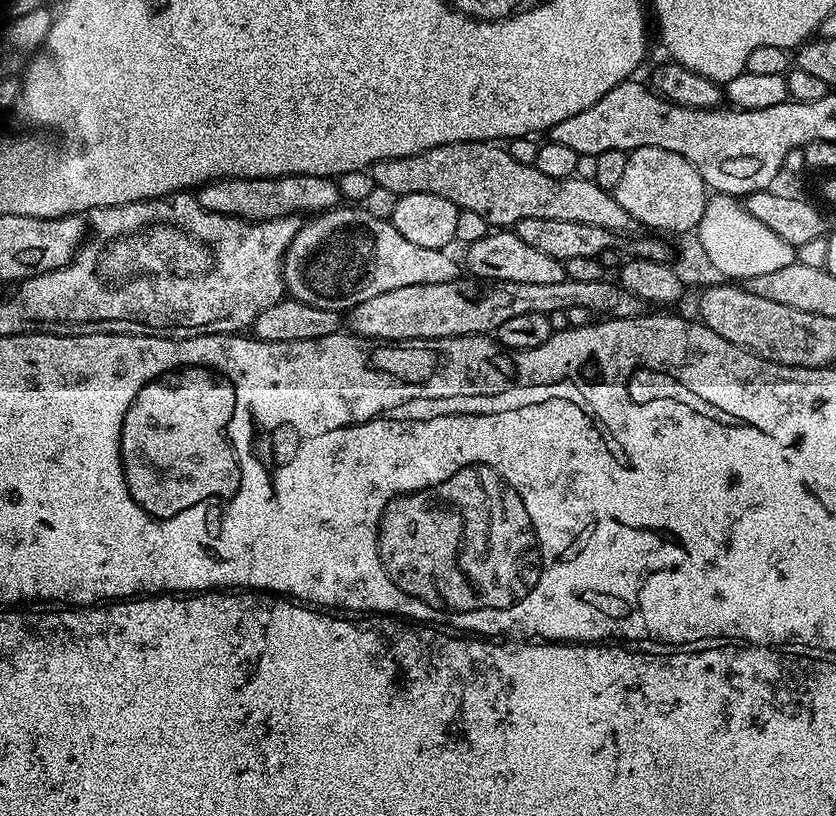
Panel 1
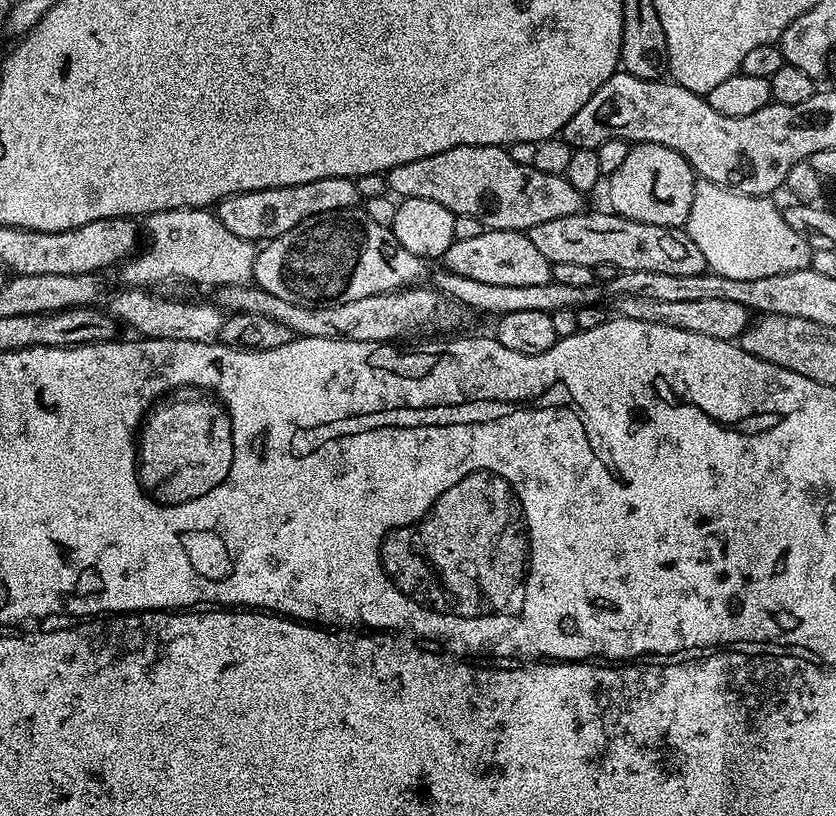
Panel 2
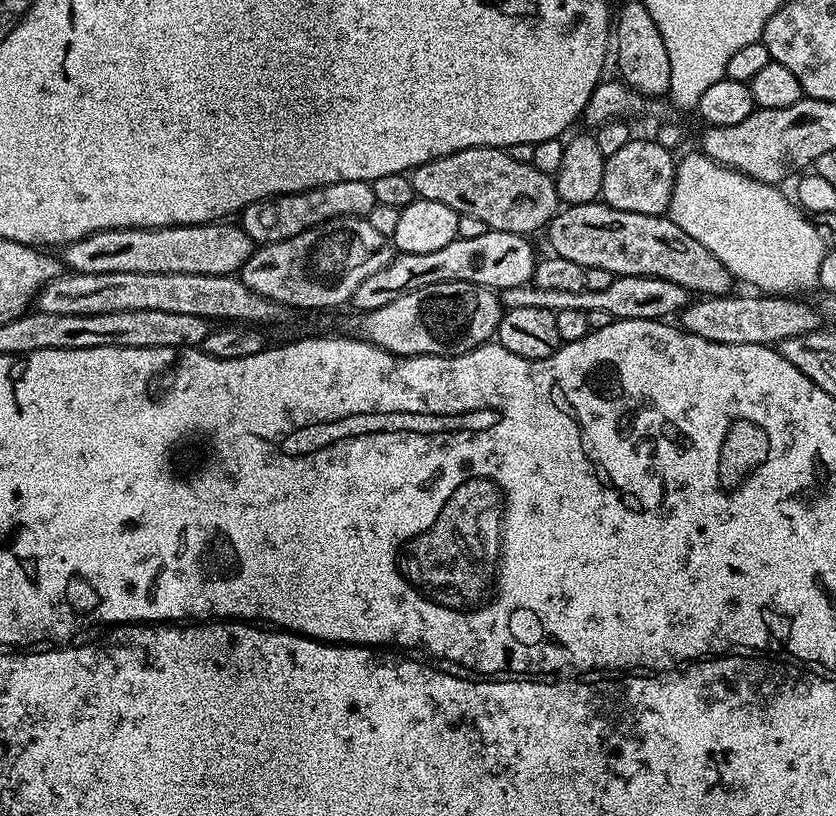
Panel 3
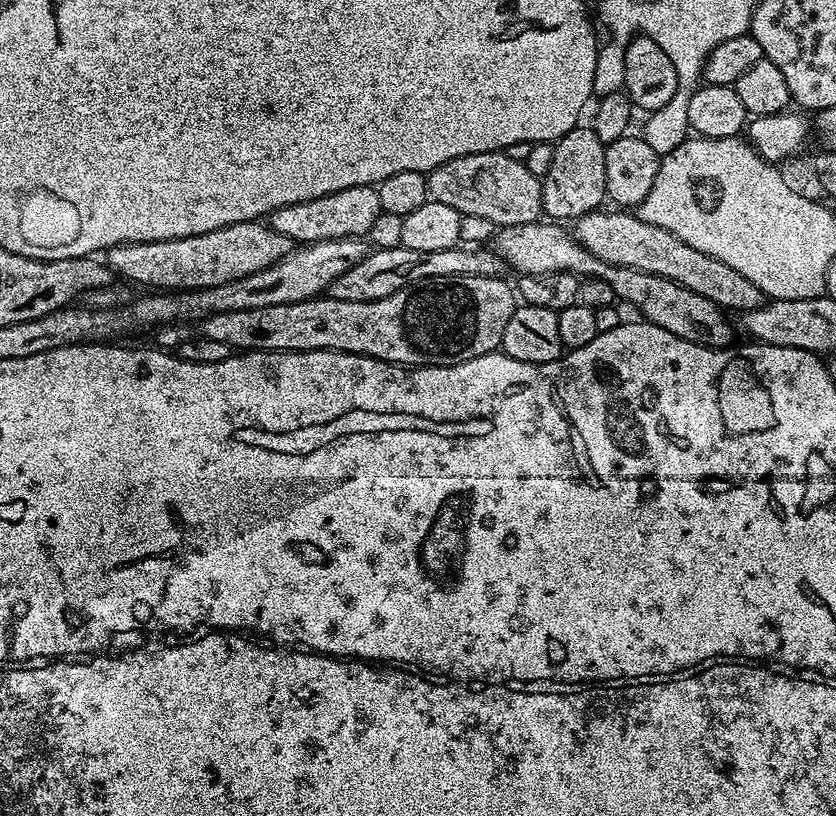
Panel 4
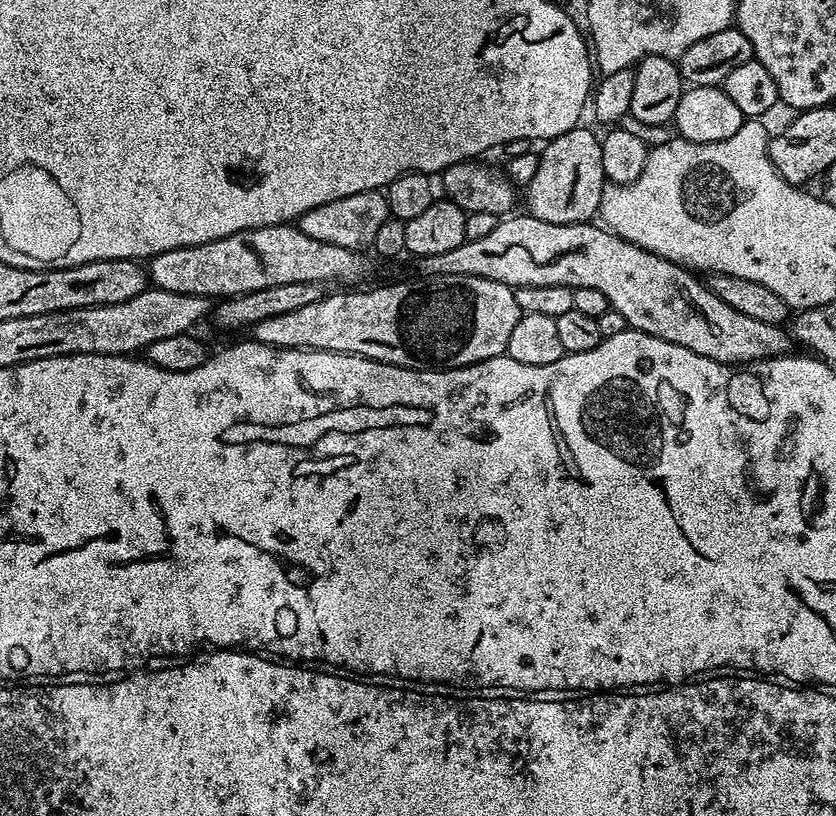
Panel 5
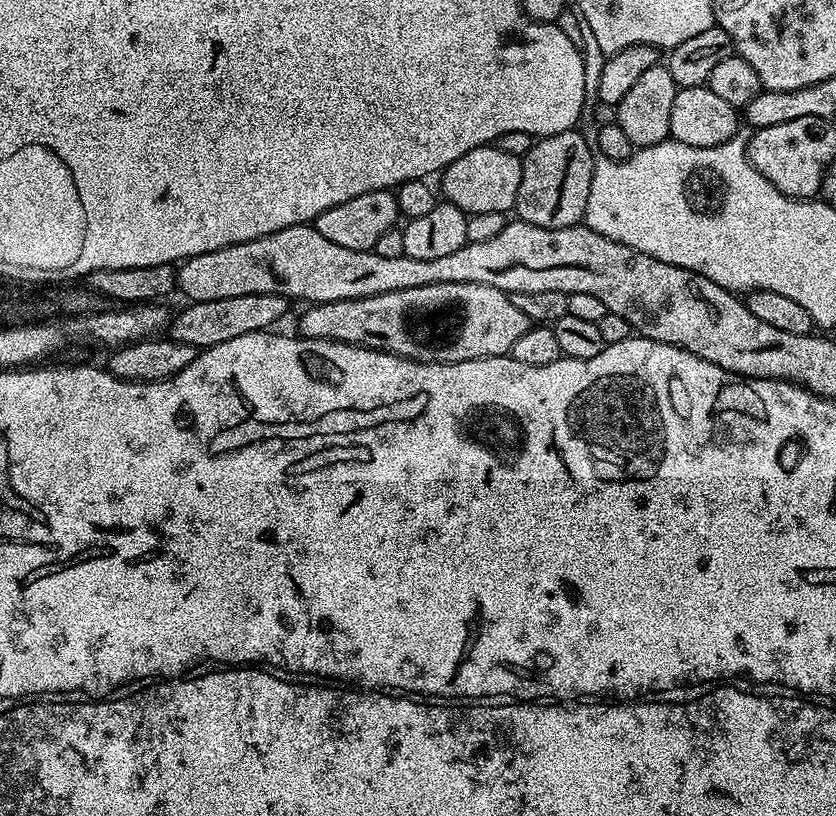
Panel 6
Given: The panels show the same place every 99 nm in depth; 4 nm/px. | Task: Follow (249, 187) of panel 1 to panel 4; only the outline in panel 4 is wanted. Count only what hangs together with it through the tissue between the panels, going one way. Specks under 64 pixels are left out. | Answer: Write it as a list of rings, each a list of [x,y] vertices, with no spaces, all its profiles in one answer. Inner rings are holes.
[[[367,184],[350,186],[350,190],[338,190],[322,198],[310,198],[310,202],[294,202],[290,206],[282,206],[271,212],[266,223],[269,228],[278,230],[278,234],[286,234],[286,238],[297,245],[313,244],[323,240],[337,240],[343,236],[367,237],[370,226],[374,226],[374,218],[378,218],[379,213],[376,189]]]

